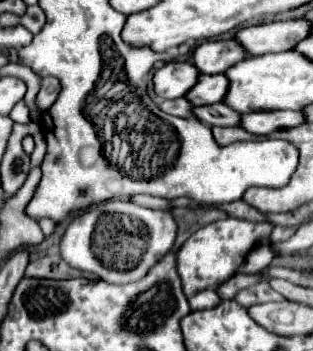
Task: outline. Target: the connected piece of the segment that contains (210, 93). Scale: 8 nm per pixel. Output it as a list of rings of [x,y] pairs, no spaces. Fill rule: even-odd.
[[[202,74],[198,84],[186,94],[186,98],[190,102],[194,102],[196,106],[206,106],[206,104],[216,104],[222,102],[224,96],[228,94],[228,78],[224,74]]]

